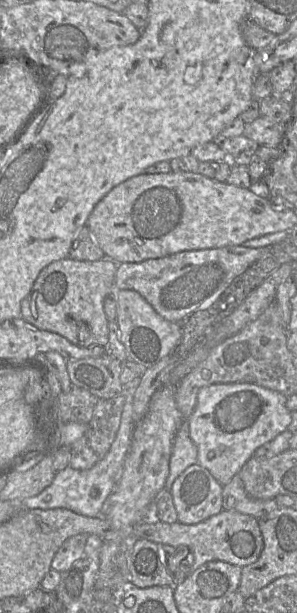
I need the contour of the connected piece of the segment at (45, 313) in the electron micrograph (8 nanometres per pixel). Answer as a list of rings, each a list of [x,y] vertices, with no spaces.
[[[105,255],[98,261],[79,261],[67,257],[50,263],[41,270],[31,291],[22,300],[22,318],[40,330],[65,337],[72,344],[106,347],[109,321],[104,311],[104,300],[115,290],[117,271],[112,260]]]

